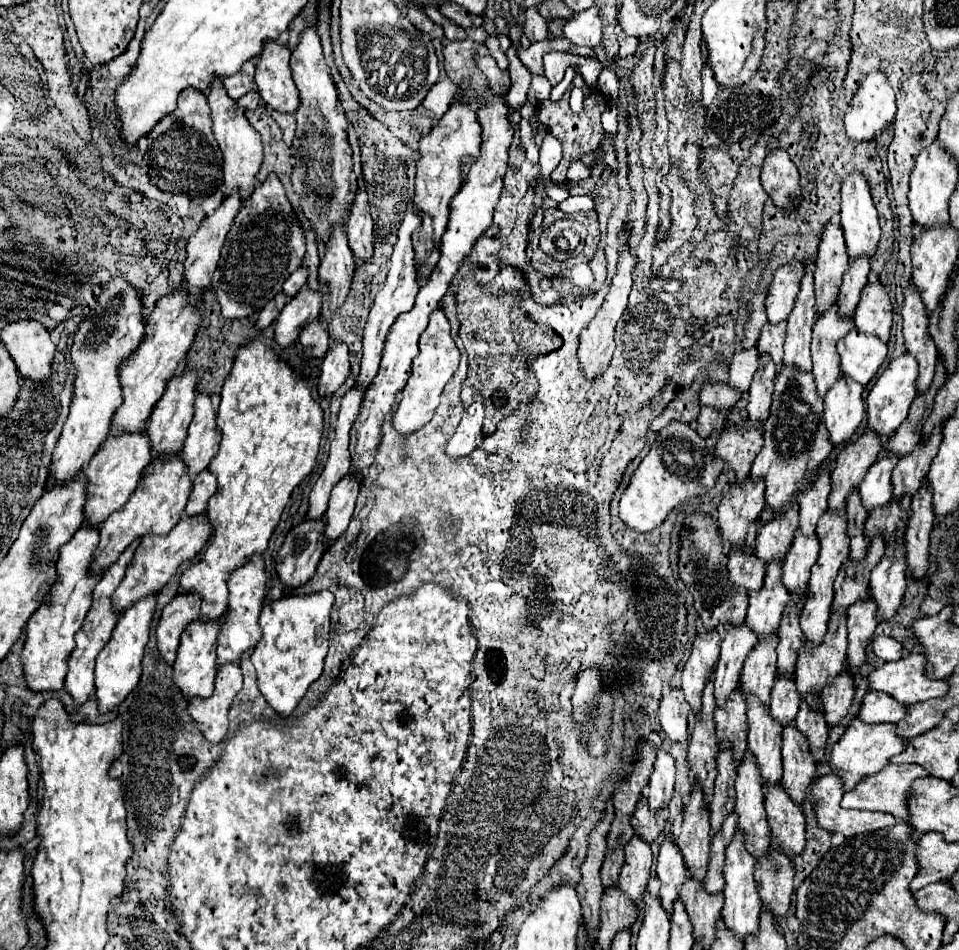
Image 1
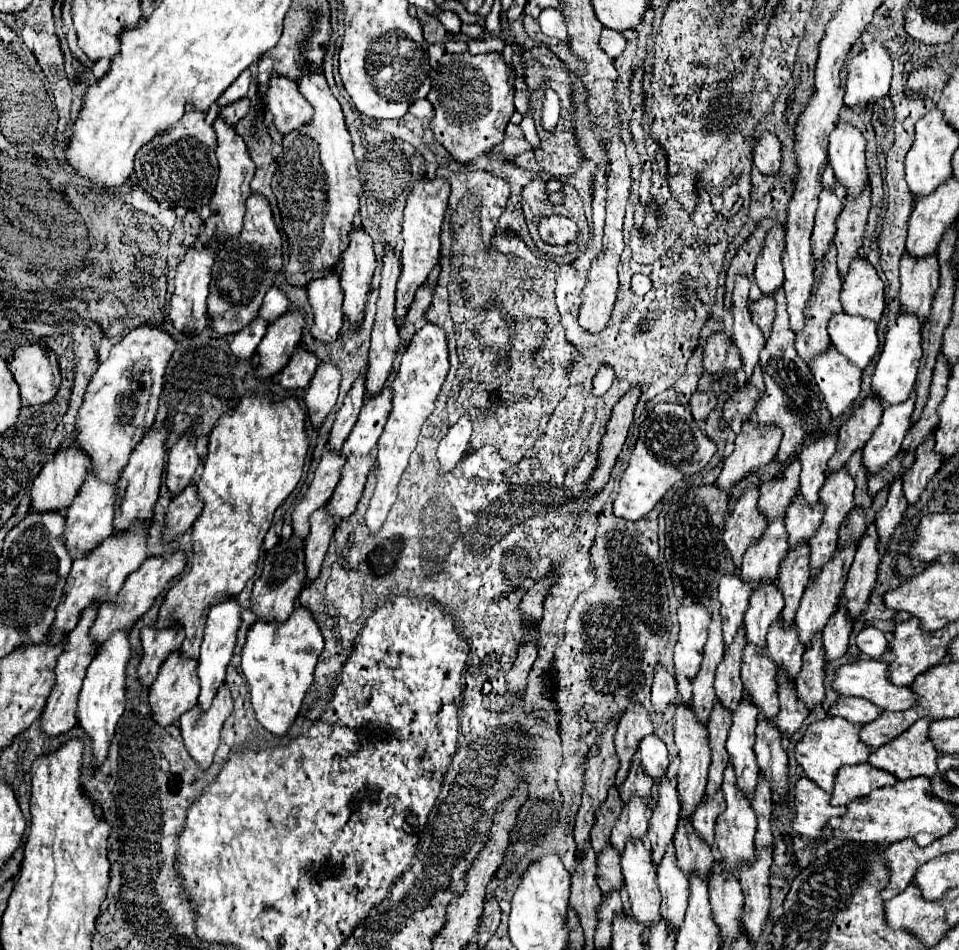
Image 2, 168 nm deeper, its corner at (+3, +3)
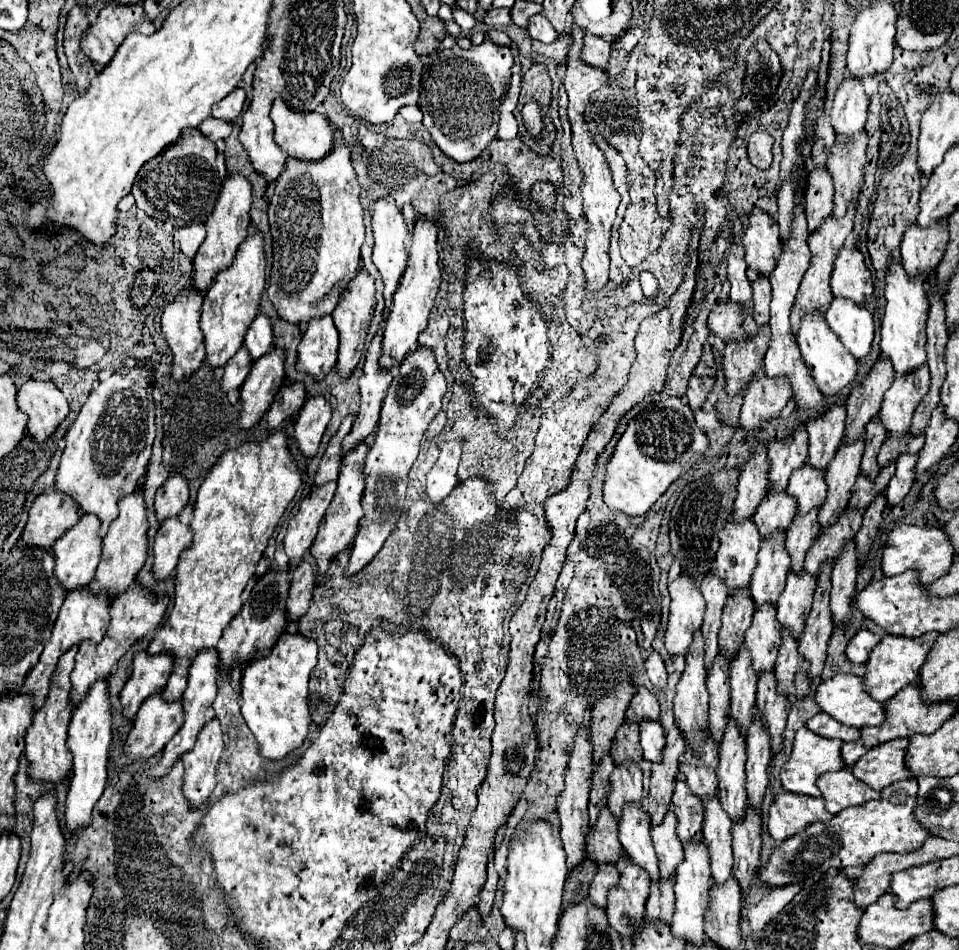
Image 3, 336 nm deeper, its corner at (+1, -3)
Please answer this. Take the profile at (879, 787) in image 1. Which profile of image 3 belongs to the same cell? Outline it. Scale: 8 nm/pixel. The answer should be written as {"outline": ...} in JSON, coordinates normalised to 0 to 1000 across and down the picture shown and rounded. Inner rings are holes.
{"outline":[[[885,811],[862,813],[862,815],[854,817],[852,827],[858,834],[860,853],[867,857],[873,857],[885,848],[902,846],[904,842],[917,842],[919,840],[919,834],[904,829],[904,825],[894,821]]]}

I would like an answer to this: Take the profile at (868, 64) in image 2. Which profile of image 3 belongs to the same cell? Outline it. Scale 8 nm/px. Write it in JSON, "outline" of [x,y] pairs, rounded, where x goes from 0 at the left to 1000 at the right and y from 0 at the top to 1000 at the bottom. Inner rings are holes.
{"outline":[[[917,2],[894,15],[892,25],[885,38],[885,55],[883,55],[883,74],[887,80],[900,84],[908,78],[923,78],[931,67],[931,51],[933,51],[933,21],[935,13],[929,4]]]}

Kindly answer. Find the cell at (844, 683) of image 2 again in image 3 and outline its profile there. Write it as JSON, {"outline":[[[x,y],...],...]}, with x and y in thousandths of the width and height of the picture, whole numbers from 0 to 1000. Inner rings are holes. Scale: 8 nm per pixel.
{"outline":[[[871,709],[860,716],[850,737],[858,749],[885,764],[917,764],[925,756],[923,741],[904,733],[900,714],[892,709]]]}

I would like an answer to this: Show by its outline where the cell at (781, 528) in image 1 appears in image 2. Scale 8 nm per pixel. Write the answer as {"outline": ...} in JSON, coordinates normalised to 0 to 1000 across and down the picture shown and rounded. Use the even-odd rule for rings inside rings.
{"outline":[[[829,482],[819,491],[819,495],[810,503],[804,503],[794,509],[791,533],[798,539],[800,547],[810,545],[810,541],[819,541],[819,535],[833,516],[833,495],[835,488]]]}

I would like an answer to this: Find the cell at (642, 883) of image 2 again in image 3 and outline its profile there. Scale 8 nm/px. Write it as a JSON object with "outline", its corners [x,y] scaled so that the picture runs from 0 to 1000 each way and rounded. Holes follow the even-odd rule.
{"outline":[[[654,846],[650,851],[645,886],[662,912],[670,914],[679,926],[687,926],[687,909],[679,888],[679,865],[668,846]]]}

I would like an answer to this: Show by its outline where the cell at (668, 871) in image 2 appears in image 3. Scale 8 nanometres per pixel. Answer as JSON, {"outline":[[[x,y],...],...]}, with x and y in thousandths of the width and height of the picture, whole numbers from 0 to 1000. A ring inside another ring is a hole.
{"outline":[[[698,853],[687,869],[681,869],[679,874],[681,891],[687,903],[689,922],[696,922],[696,926],[704,924],[704,914],[712,905],[712,891],[704,878],[704,857]]]}

